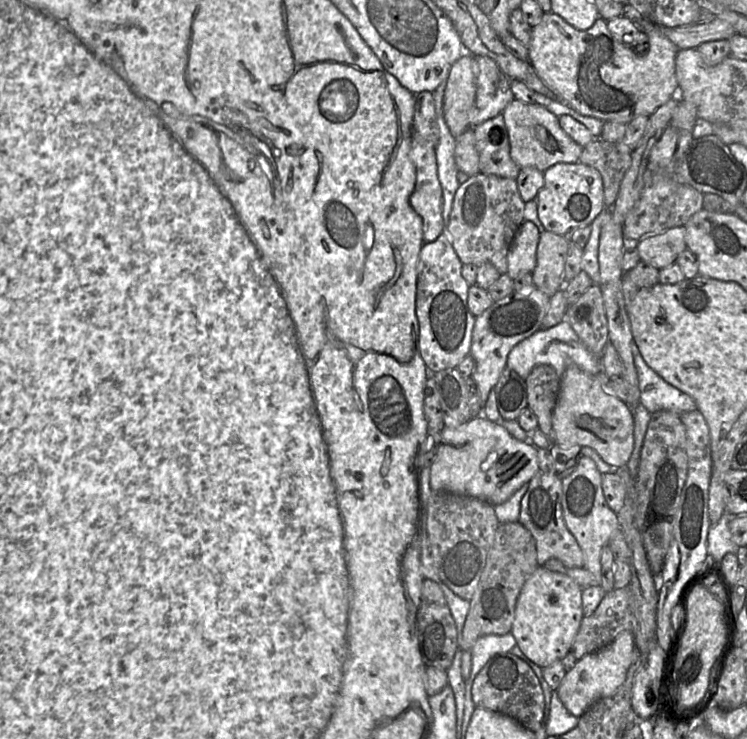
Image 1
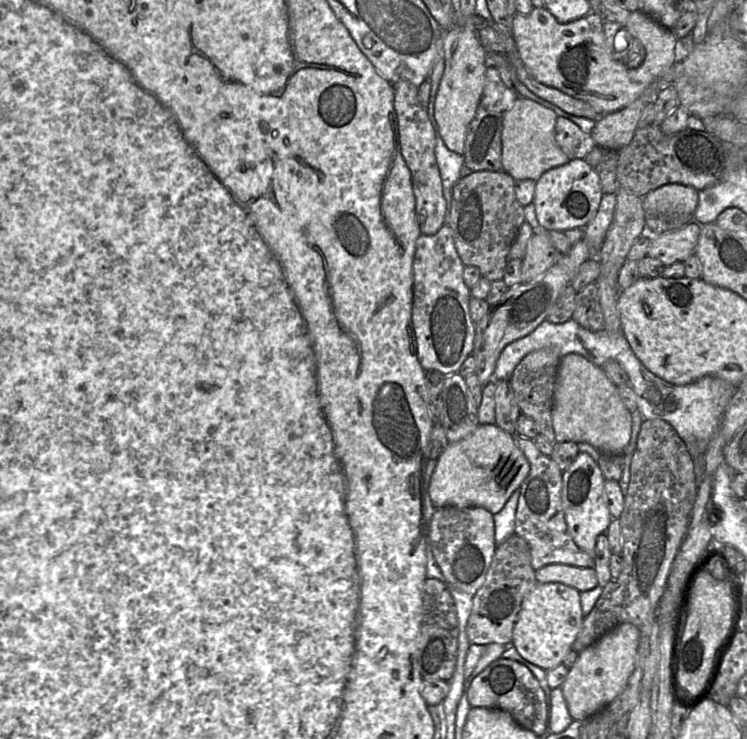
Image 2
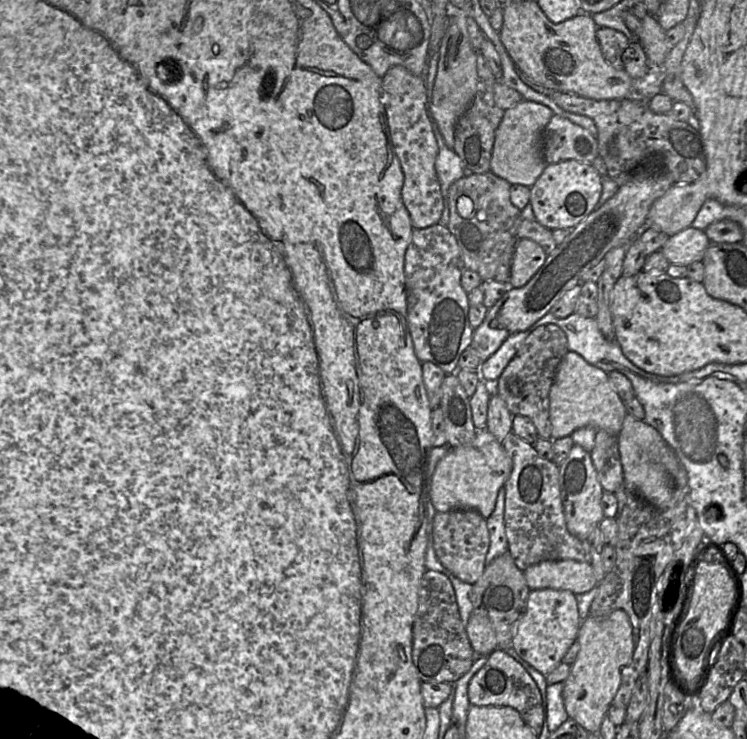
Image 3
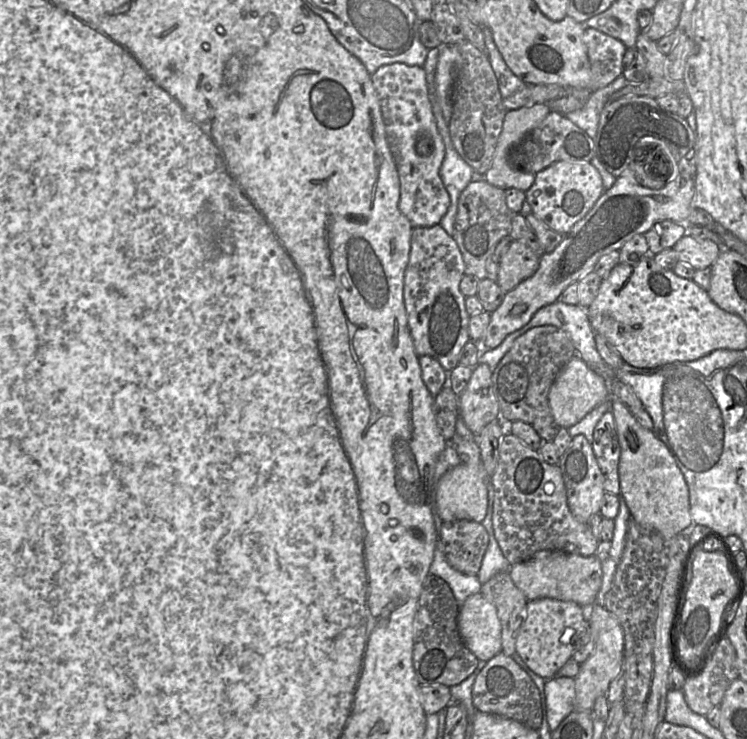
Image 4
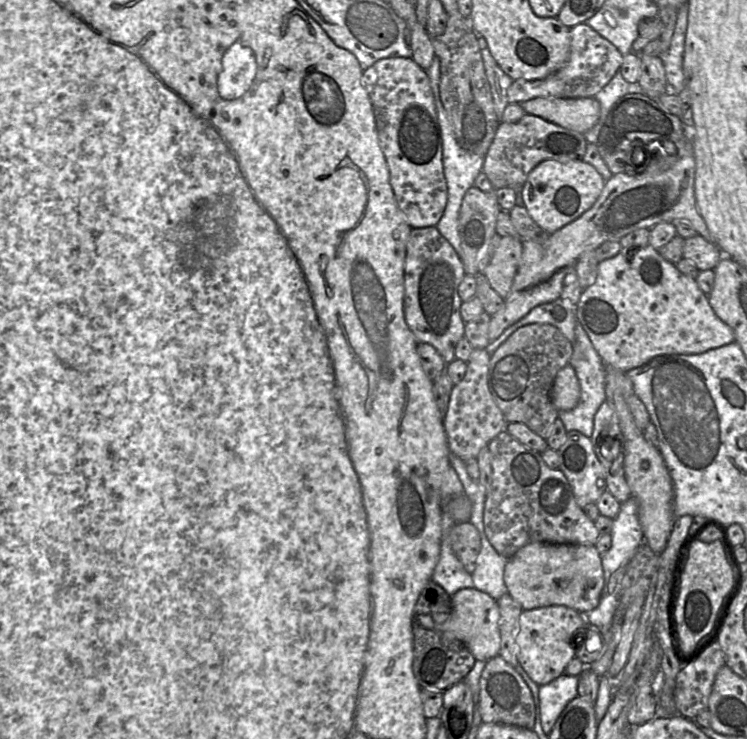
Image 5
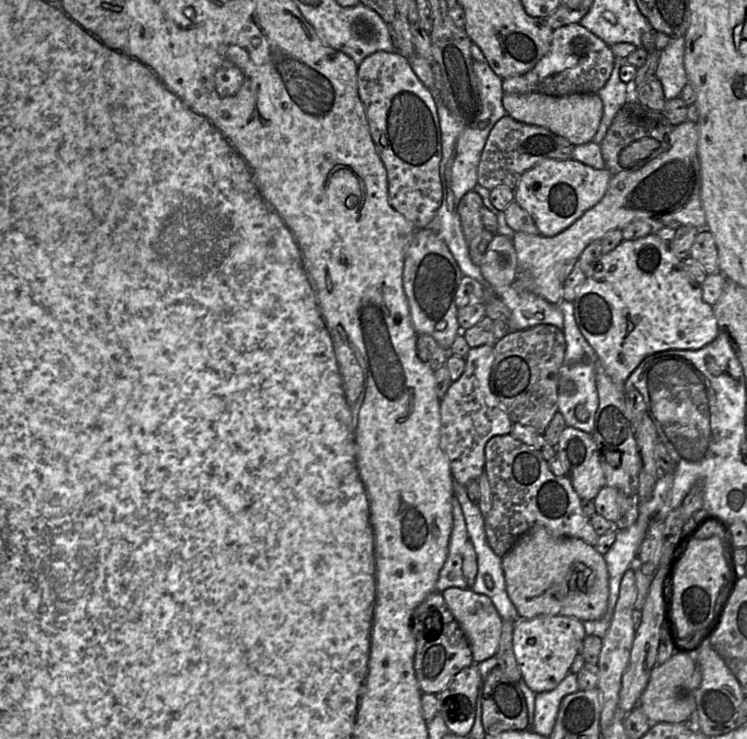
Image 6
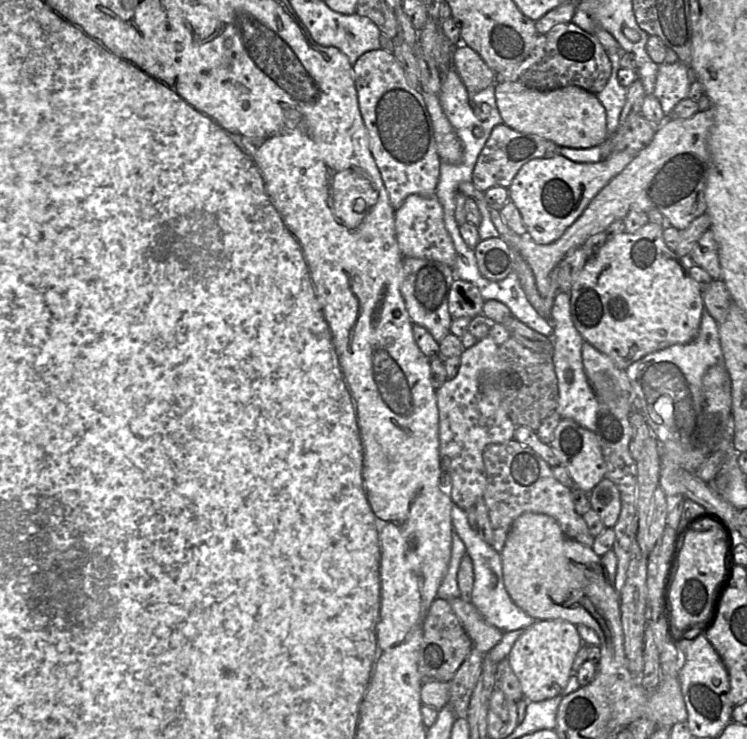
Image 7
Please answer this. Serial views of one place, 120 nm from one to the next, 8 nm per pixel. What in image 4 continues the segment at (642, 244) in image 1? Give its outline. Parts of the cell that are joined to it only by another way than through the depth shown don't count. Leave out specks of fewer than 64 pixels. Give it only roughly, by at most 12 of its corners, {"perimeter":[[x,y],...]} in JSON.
{"perimeter":[[684,234],[672,248],[678,261],[711,267],[721,243]]}

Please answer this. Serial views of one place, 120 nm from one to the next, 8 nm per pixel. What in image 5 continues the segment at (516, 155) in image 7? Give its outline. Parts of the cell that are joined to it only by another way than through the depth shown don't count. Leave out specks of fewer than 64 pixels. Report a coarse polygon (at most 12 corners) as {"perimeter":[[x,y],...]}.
{"perimeter":[[526,114],[501,122],[484,157],[491,183],[520,189],[544,160],[582,160],[584,134]]}

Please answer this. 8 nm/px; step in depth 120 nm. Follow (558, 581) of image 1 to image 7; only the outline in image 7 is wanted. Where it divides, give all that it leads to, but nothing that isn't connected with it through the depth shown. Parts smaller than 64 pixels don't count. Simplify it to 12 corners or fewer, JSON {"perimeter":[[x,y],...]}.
{"perimeter":[[539,620],[507,657],[524,698],[561,694],[583,644],[576,625]]}

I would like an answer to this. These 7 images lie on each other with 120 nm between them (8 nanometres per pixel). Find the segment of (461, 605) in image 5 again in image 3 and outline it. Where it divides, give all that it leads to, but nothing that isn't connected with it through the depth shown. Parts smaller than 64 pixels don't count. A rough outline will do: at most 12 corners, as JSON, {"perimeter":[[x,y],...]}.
{"perimeter":[[472,614],[465,630],[476,654],[498,648],[486,616]]}

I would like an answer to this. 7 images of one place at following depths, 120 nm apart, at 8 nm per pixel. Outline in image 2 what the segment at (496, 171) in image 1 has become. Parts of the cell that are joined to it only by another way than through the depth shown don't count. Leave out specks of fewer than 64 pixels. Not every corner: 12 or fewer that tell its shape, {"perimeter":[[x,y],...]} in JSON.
{"perimeter":[[479,105],[464,164],[503,171],[504,112]]}

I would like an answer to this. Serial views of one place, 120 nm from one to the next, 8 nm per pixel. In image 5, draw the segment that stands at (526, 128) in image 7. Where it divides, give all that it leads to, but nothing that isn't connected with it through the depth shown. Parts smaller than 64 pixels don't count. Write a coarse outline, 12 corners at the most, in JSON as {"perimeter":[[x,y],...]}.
{"perimeter":[[538,97],[519,105],[582,134],[600,116],[594,97]]}

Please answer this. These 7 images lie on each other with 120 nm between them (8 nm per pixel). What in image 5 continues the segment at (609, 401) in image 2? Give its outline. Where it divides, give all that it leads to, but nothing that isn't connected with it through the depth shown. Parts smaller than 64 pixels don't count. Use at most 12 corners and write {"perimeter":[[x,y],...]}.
{"perimeter":[[575,369],[559,370],[551,389],[558,411],[575,408],[581,395]]}

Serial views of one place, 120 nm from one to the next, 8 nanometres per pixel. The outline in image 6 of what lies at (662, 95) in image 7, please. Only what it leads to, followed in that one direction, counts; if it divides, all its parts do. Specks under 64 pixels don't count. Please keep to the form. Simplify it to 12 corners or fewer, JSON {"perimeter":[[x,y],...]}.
{"perimeter":[[685,37],[670,38],[655,77],[666,100],[689,82],[684,67]]}

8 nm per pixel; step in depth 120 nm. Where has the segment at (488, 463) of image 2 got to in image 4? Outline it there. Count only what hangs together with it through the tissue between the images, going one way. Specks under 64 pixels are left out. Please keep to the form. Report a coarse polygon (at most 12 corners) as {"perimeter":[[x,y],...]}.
{"perimeter":[[481,460],[460,463],[435,484],[443,522],[487,513],[491,476]]}

